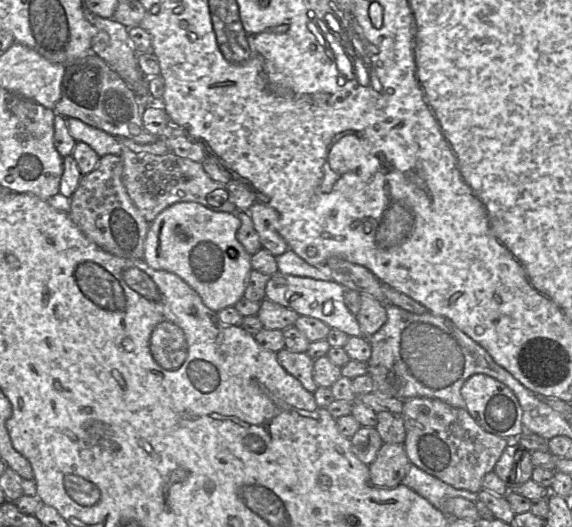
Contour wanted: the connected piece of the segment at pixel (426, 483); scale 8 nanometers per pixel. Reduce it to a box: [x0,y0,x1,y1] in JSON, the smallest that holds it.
[401,464,478,511]

